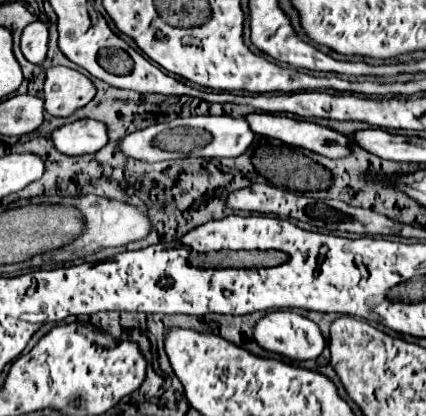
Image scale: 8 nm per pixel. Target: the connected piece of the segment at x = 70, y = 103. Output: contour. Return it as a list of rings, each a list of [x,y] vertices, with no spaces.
[[[49,67],[43,91],[45,111],[55,117],[69,117],[95,97],[91,79],[69,67]]]

